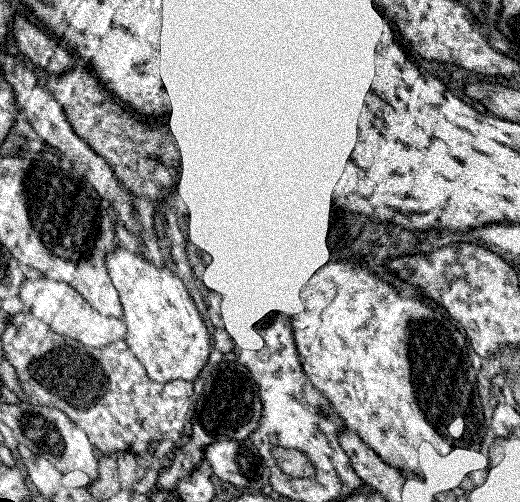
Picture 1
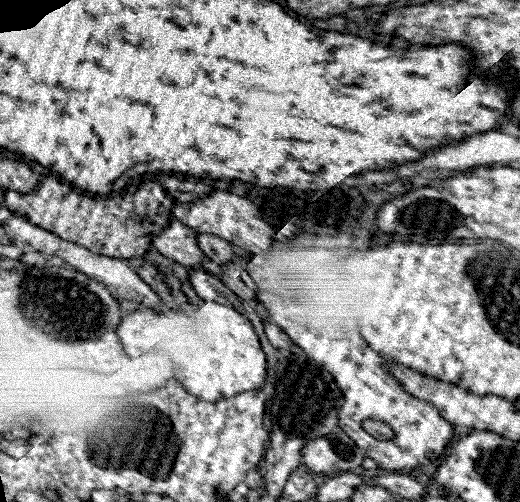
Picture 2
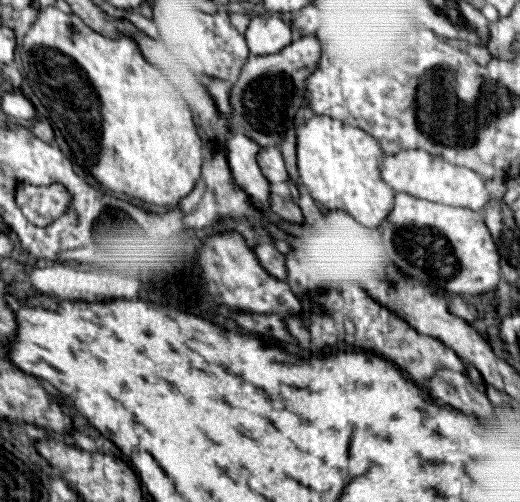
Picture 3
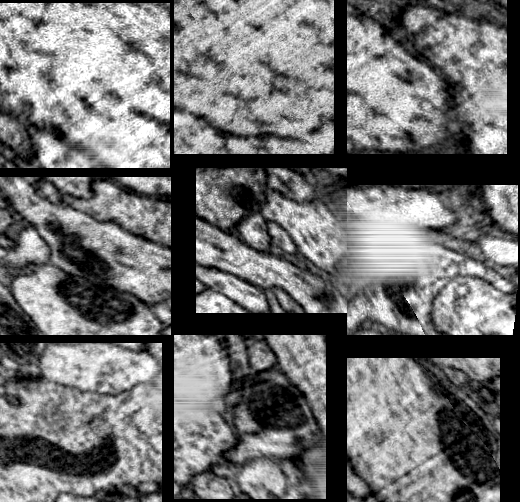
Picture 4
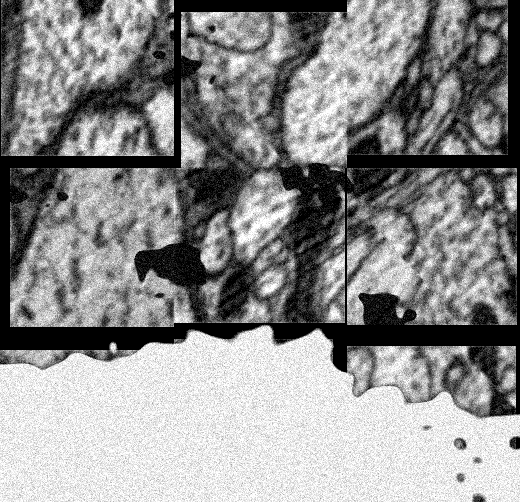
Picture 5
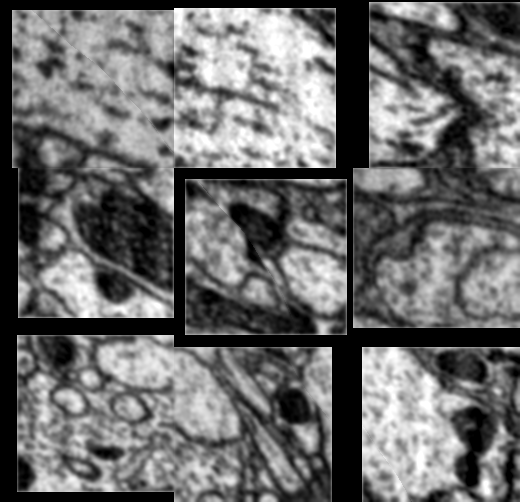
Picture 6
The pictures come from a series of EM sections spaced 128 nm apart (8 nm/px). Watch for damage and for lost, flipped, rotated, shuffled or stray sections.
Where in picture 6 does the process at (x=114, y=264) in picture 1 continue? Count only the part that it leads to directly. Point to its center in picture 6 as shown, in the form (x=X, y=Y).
(x=200, y=407)

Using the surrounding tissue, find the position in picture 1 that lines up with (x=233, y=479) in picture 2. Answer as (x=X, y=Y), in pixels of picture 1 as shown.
(x=144, y=449)

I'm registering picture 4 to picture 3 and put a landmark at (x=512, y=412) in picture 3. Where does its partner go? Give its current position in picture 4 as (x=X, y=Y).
(x=2, y=131)

